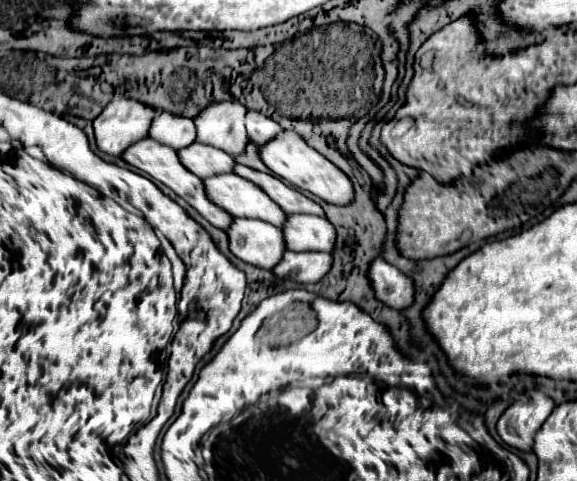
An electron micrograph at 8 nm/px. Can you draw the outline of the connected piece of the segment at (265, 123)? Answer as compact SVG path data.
M248 111L248 115L246 115L246 127L248 127L250 141L254 141L260 147L266 145L278 133L284 131L274 119L270 119L270 117L266 117L266 115L258 113L258 111Z

